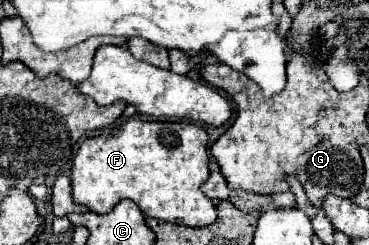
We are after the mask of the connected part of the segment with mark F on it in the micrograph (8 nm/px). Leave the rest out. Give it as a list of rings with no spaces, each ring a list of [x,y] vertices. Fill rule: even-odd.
[[[135,118],[113,136],[91,136],[73,158],[73,198],[95,214],[105,214],[129,198],[149,218],[193,228],[209,226],[217,218],[217,208],[201,192],[201,184],[209,178],[207,140],[207,132],[197,124]]]

